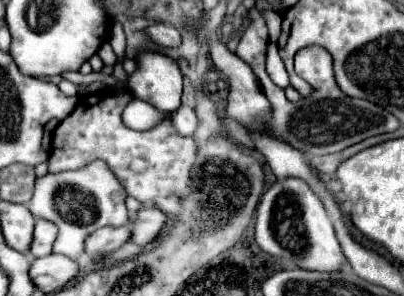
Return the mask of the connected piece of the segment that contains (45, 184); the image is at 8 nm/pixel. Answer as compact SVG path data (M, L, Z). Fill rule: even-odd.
M93 162L75 172L47 174L35 180L35 194L27 202L27 208L35 218L45 218L59 228L59 236L53 244L55 254L63 254L71 260L79 260L83 254L83 240L103 226L125 226L129 212L125 208L125 190L105 162Z

